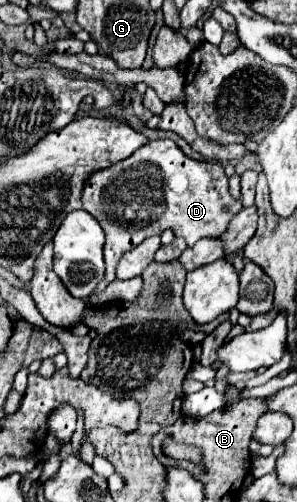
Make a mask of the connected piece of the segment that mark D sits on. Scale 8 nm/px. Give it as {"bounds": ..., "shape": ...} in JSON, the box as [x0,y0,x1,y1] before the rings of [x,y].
{"bounds":[82,138,242,292],"shape":[[[168,138],[148,142],[130,158],[92,174],[86,180],[82,204],[106,234],[106,276],[96,292],[116,278],[118,260],[146,238],[172,228],[188,246],[194,246],[202,238],[218,238],[228,228],[232,216],[242,210],[242,202],[232,198],[228,190],[228,176],[222,164],[192,160]]]}

